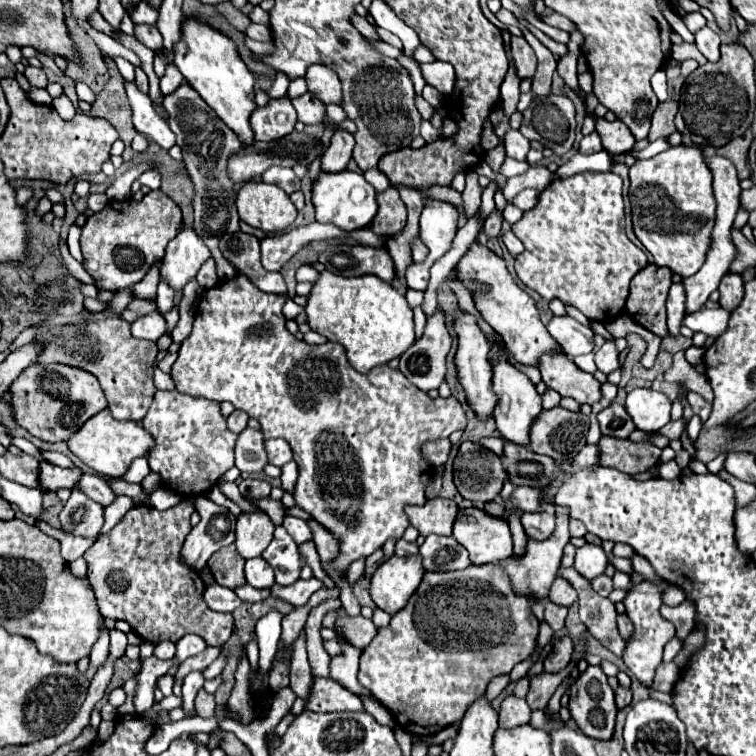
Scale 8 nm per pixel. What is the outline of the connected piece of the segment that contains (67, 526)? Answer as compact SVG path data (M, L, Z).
M74 489L70 501L64 505L60 513L60 529L78 537L94 539L104 523L102 517L104 507L90 497L82 495L82 491Z

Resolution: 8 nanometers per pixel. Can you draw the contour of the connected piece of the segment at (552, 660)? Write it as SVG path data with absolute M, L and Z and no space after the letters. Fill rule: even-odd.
M562 637L562 639L552 647L552 651L546 655L546 659L544 659L544 671L548 671L548 673L558 673L558 671L566 669L568 663L570 663L570 659L572 659L572 651L574 651L572 639L570 639L570 637Z

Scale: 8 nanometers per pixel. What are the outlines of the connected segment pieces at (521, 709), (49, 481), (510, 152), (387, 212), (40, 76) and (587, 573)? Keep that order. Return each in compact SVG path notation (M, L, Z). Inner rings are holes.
M508 695L500 705L500 727L512 729L518 725L524 725L530 721L530 707L526 699L520 699L516 695Z
M40 461L40 485L48 491L72 489L78 483L78 475L82 475L80 469L62 469L48 461Z
M508 129L504 135L504 149L508 157L516 161L526 161L526 155L530 151L530 141L518 129Z
M388 187L386 191L378 193L378 213L366 229L374 231L380 237L386 237L396 235L398 231L404 229L404 225L406 225L406 211L402 197L398 189Z
M28 65L26 69L24 69L24 77L30 81L30 85L36 85L36 87L46 87L46 75L44 75L44 71L42 69L36 69L36 67L32 67L32 65Z
M586 543L582 547L576 549L576 559L574 559L574 569L586 577L586 579L594 579L594 575L600 575L604 573L608 565L608 559L606 559L606 553L600 545L594 545L594 543Z

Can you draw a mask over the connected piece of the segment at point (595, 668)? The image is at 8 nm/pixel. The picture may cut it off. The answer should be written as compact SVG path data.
M590 665L570 687L570 703L568 709L572 719L580 727L580 731L592 739L610 739L614 733L614 719L616 719L616 703L614 691L608 685L608 677L604 675L600 665Z

